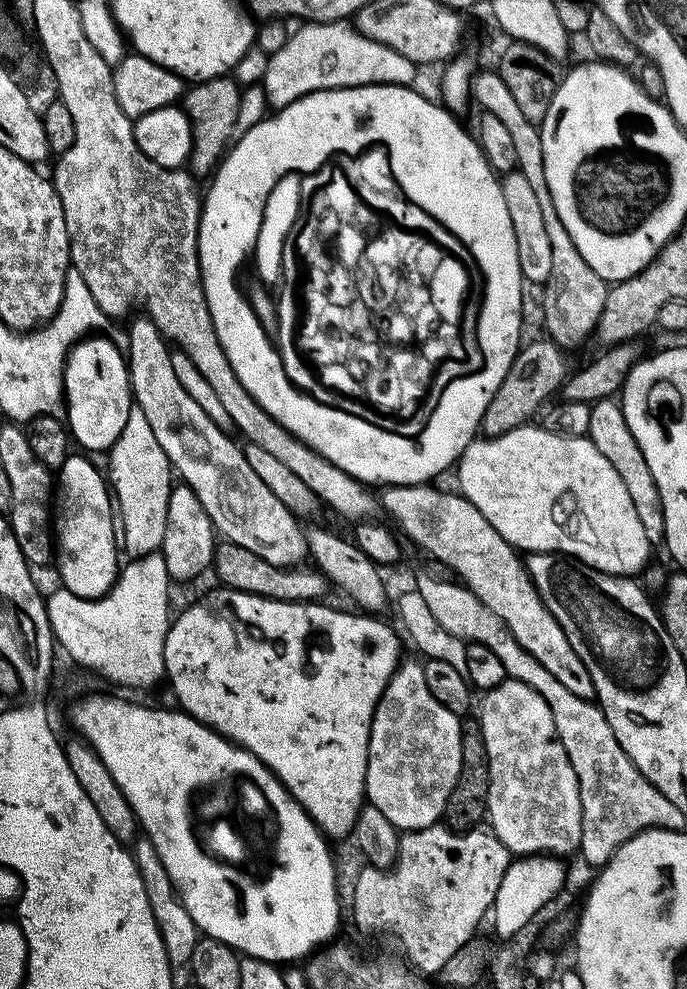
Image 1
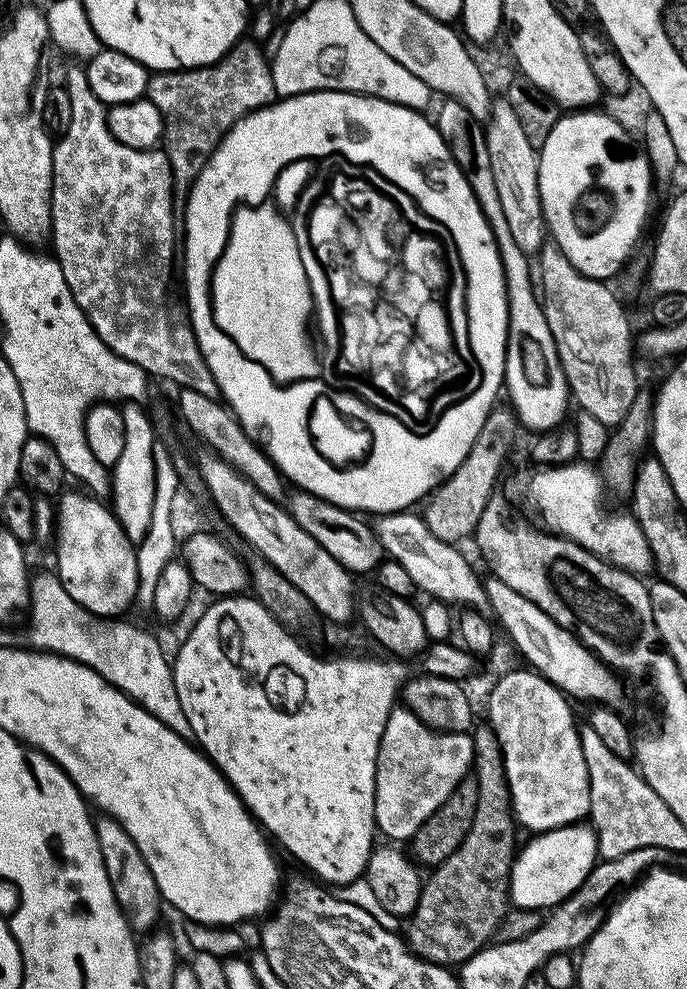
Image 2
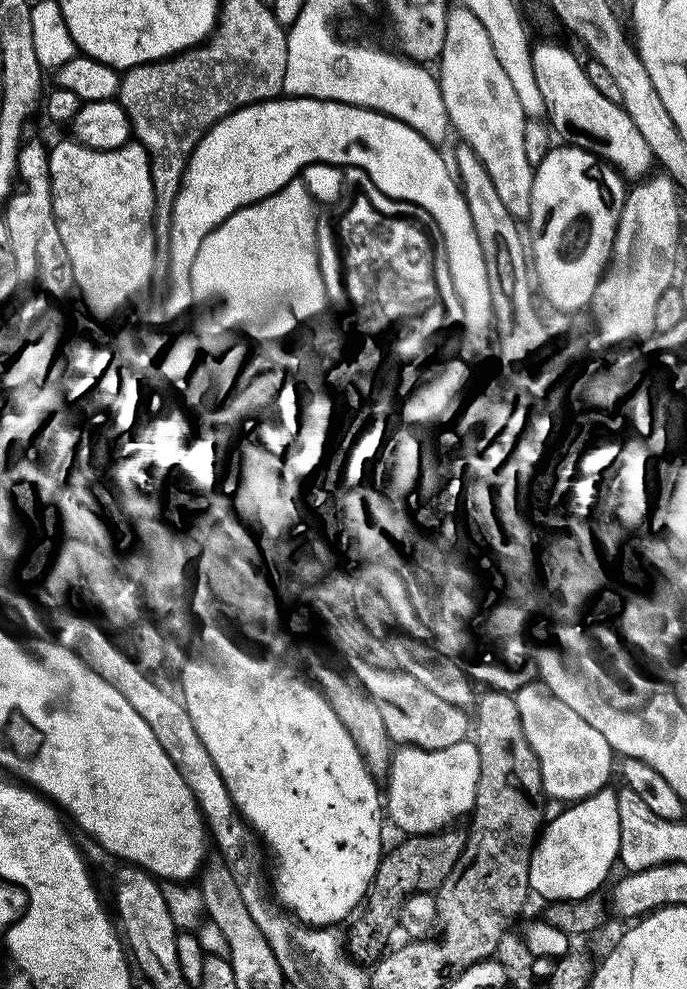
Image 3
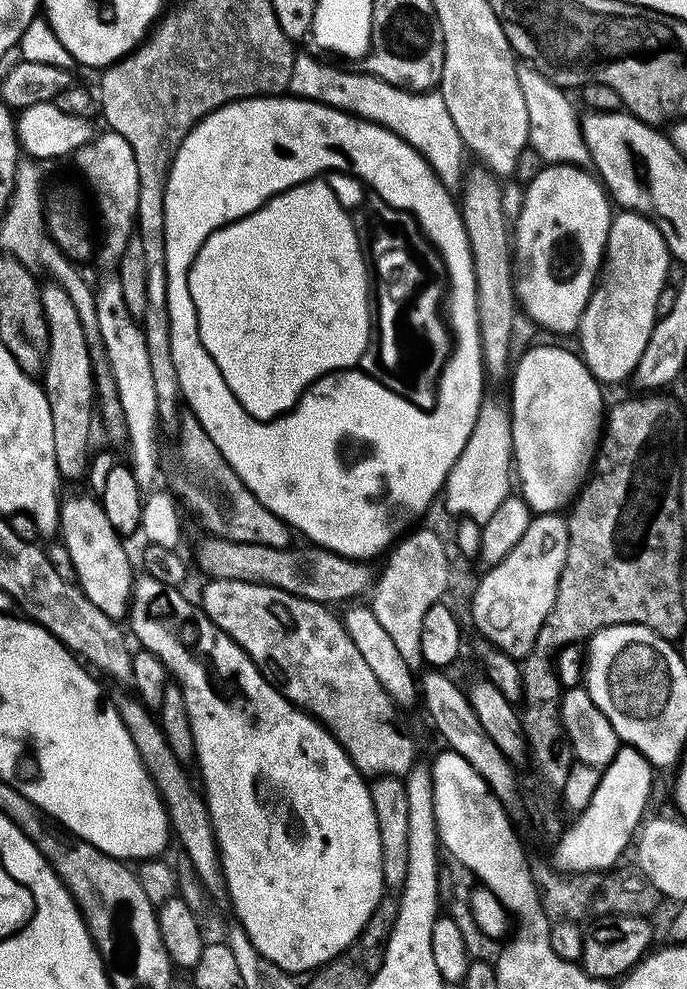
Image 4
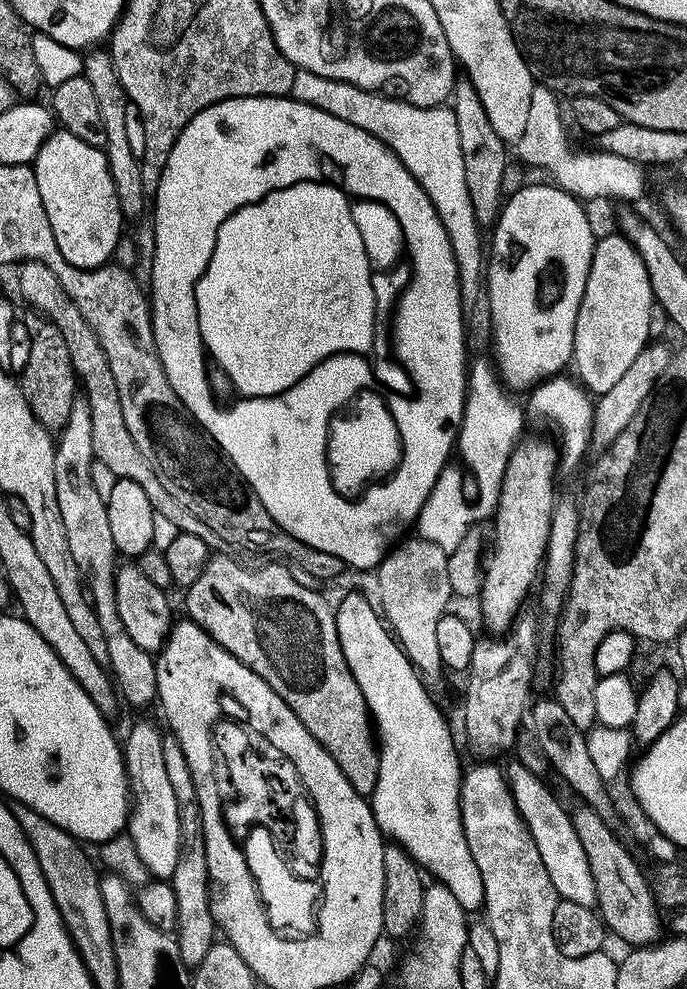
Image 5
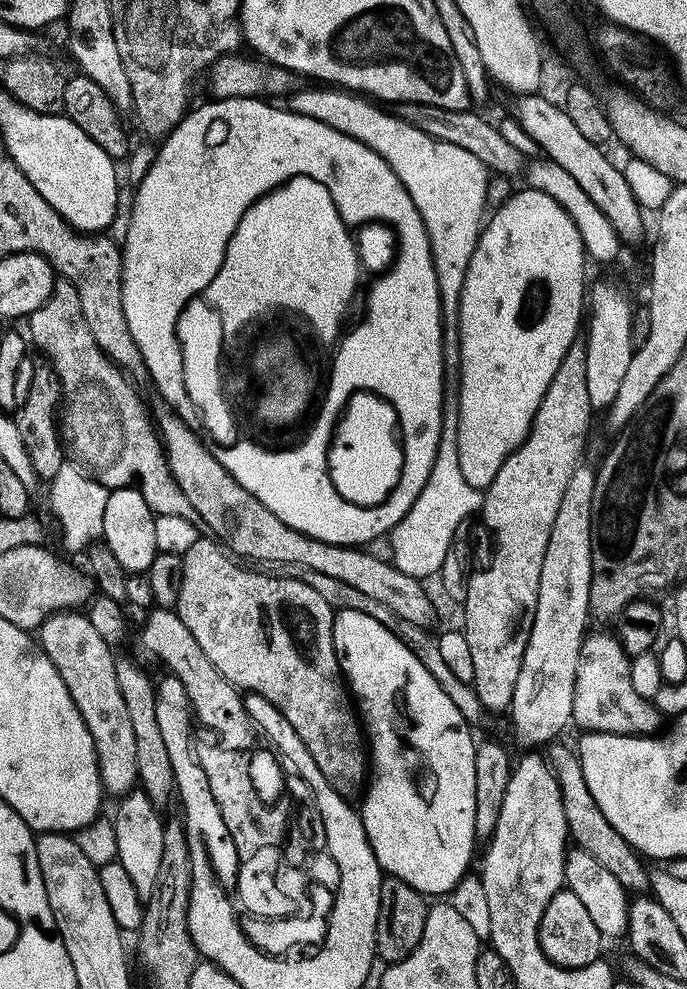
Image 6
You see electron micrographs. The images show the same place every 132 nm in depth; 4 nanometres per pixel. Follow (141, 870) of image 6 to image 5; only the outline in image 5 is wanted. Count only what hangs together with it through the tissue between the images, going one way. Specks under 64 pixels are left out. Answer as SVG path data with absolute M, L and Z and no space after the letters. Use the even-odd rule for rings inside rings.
M148 720L138 721L123 739L124 768L127 770L130 807L126 833L133 840L140 860L151 877L171 879L178 864L181 830L178 825L178 808L174 790L163 763L163 733Z

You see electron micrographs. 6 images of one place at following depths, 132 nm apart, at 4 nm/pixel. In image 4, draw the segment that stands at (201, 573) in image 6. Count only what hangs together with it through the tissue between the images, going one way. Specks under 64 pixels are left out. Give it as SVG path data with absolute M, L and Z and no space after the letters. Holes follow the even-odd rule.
M208 580L205 583L204 593L198 599L199 607L210 618L210 622L214 626L218 626L222 631L236 643L254 662L254 666L265 676L268 681L276 687L279 692L290 701L291 704L302 709L313 716L317 722L324 725L334 739L340 743L342 750L350 758L350 762L359 770L360 775L365 778L375 778L378 776L398 776L405 777L408 771L412 769L412 765L417 763L416 744L412 741L412 736L408 733L408 728L404 725L404 720L400 717L401 709L390 698L390 694L386 694L386 690L382 686L382 682L378 682L378 678L374 678L374 670L370 670L370 666L366 662L366 658L362 658L362 654L358 654L358 646L354 646L354 642L348 637L348 631L344 628L344 621L339 615L336 616L331 607L315 604L301 596L290 594L286 590L278 590L274 586L266 586L265 584L255 584L254 582L238 582L237 580Z

